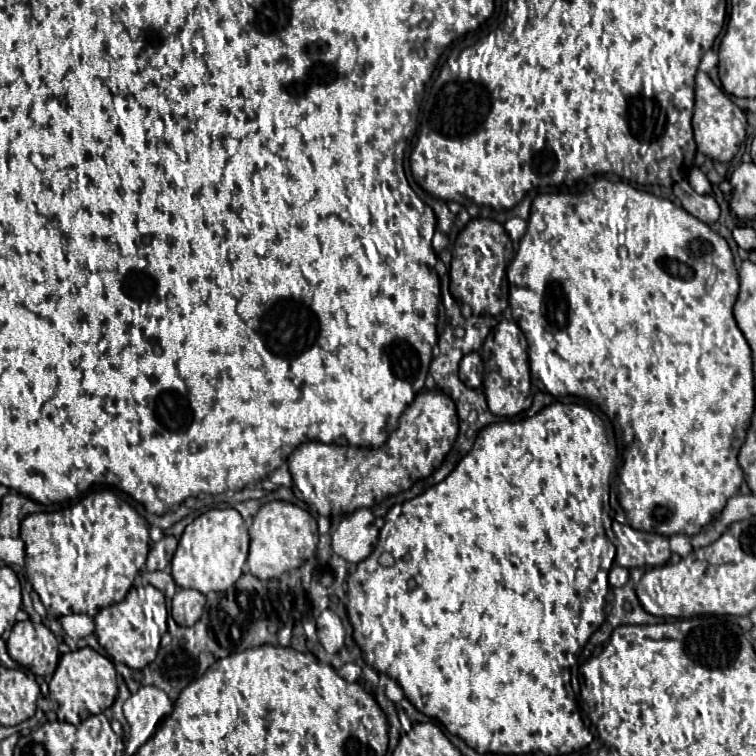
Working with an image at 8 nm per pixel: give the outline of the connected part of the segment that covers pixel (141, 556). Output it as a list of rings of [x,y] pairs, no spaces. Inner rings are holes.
[[[110,491],[88,493],[78,505],[56,512],[32,513],[20,525],[20,539],[26,543],[26,577],[40,595],[48,617],[64,617],[66,613],[86,613],[94,617],[98,609],[122,601],[140,573],[150,551],[146,521],[122,499]]]

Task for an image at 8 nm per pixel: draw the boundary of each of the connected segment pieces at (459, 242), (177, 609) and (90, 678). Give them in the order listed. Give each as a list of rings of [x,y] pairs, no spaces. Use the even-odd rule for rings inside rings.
[[[472,219],[464,231],[458,235],[452,249],[452,263],[450,263],[450,293],[458,303],[466,303],[472,307],[474,315],[500,315],[508,305],[508,293],[504,288],[507,285],[506,265],[514,257],[514,247],[504,231],[504,227],[492,219]]]
[[[178,589],[172,597],[172,617],[180,627],[192,627],[202,615],[206,595],[194,589]]]
[[[90,647],[70,651],[70,653],[62,655],[60,663],[56,667],[56,673],[52,675],[52,681],[50,681],[50,699],[54,699],[58,703],[56,711],[58,720],[74,725],[81,721],[80,711],[88,709],[92,715],[96,715],[96,713],[102,713],[104,709],[108,709],[114,703],[116,693],[118,693],[116,669],[114,669],[112,661],[102,657],[100,653],[96,653]],[[74,701],[80,701],[82,705]]]

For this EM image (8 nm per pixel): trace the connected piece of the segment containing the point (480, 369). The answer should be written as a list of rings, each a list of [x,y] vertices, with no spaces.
[[[468,353],[466,357],[462,357],[460,361],[460,379],[470,387],[470,389],[478,389],[482,385],[482,377],[484,377],[484,365],[480,355]]]

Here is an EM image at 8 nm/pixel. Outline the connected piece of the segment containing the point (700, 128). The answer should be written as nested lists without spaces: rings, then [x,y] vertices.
[[[700,70],[696,74],[696,105],[694,105],[692,129],[694,129],[694,141],[698,153],[720,163],[732,161],[732,157],[740,151],[740,145],[746,139],[744,113],[712,83],[712,79],[704,71]]]

